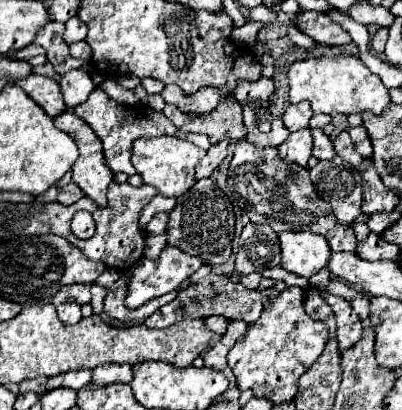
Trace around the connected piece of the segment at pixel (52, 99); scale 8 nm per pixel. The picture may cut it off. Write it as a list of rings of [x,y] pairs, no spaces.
[[[31,74],[25,80],[17,80],[17,84],[47,112],[47,116],[57,118],[59,114],[63,114],[67,110],[61,88],[53,78]]]

